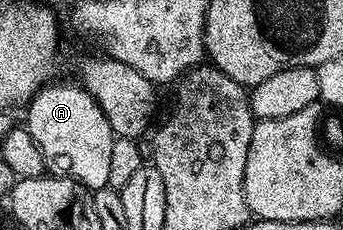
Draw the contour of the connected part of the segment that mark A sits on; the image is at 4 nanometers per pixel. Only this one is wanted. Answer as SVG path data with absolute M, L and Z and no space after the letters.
M51 83L38 90L28 102L30 110L26 113L24 127L32 135L36 147L40 147L40 155L44 157L47 170L53 176L67 177L72 182L79 181L87 189L104 189L108 186L108 154L112 152L112 143L116 134L108 123L108 119L100 111L96 99L82 88L81 84L57 85Z

